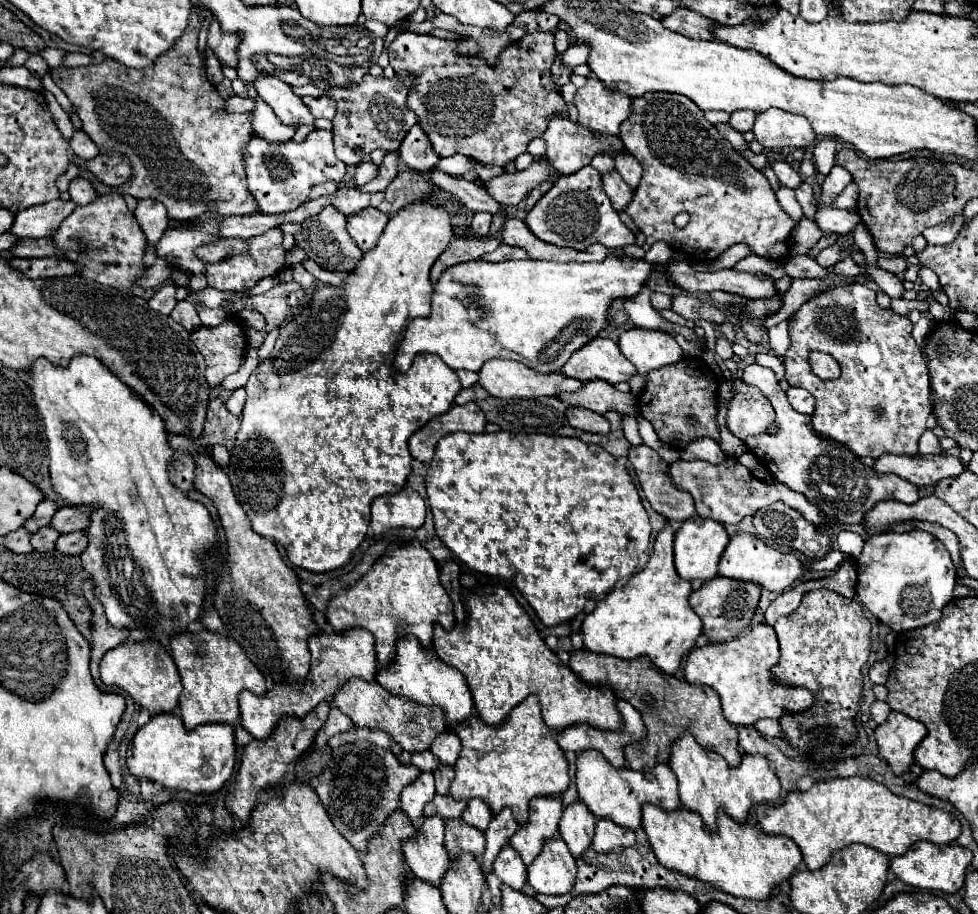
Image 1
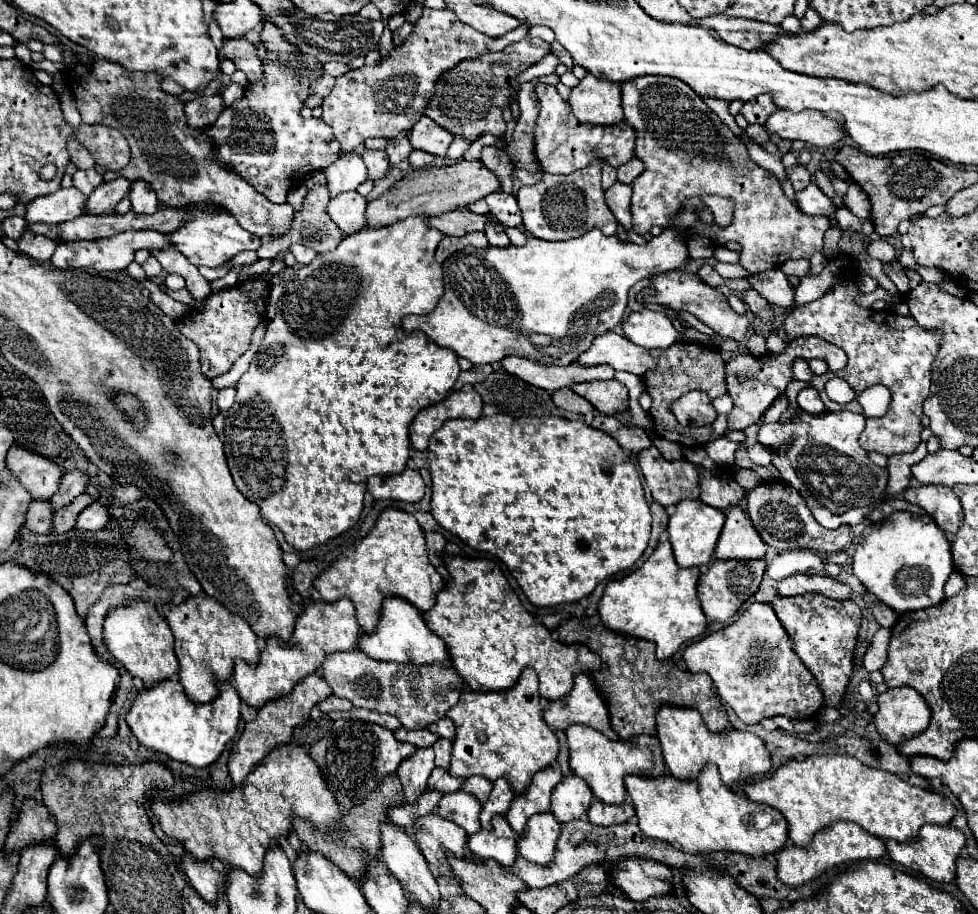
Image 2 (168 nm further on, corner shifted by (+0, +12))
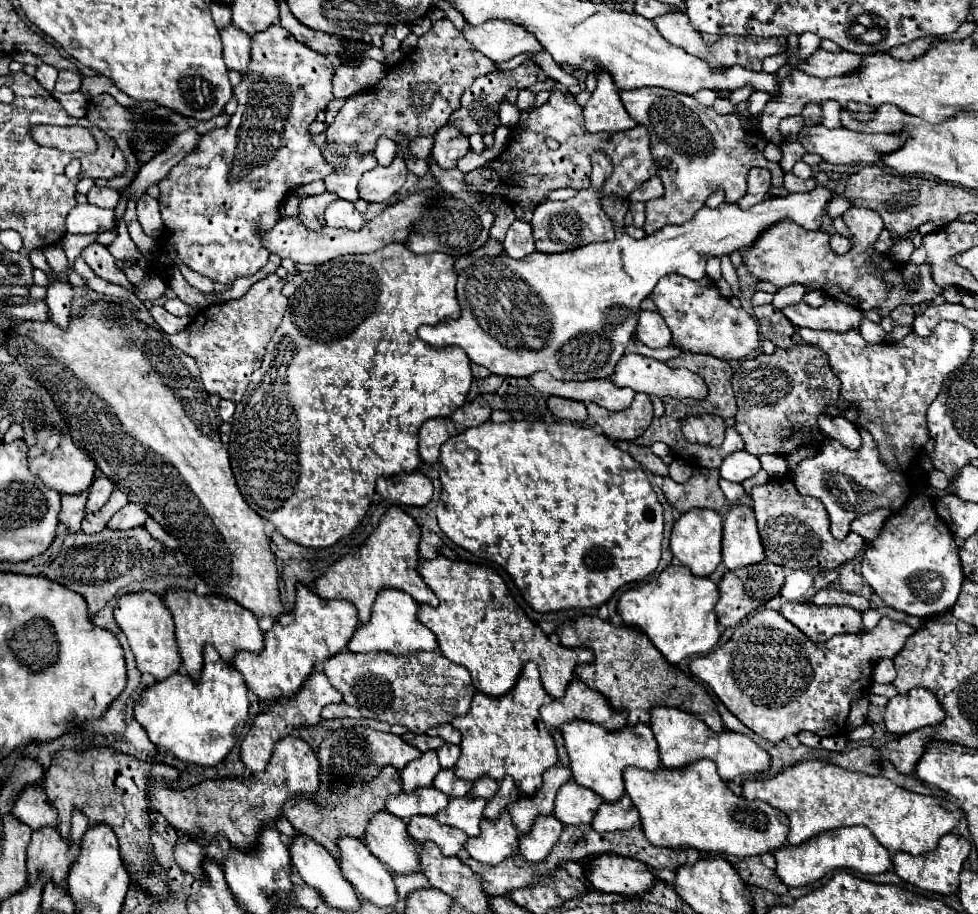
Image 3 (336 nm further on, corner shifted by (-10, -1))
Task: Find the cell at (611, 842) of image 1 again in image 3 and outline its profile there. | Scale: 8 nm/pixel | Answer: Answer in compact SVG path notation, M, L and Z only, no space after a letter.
M623 794L617 802L603 802L591 822L597 832L617 832L639 826L639 812L633 808L627 794Z

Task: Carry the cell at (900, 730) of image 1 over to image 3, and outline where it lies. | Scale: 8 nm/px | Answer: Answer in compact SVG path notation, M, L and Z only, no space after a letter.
M913 688L907 694L897 694L885 706L883 722L893 734L909 734L923 726L935 726L945 712L937 696L925 688Z

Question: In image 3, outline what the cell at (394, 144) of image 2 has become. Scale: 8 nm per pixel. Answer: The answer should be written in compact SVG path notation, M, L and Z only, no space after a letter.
M429 136L429 138L413 138L409 148L411 148L413 156L427 158L431 154L431 148L433 148L433 136Z

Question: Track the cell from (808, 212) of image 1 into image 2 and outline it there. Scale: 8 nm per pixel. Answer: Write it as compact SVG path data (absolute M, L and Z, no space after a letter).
M803 165L789 167L787 169L787 175L789 175L789 181L793 183L793 189L795 191L803 191L811 183L811 175L809 175L809 171Z

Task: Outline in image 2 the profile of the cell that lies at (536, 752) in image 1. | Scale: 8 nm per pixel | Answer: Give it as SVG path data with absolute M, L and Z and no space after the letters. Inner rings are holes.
M525 669L523 677L519 677L515 687L511 687L507 691L489 691L489 693L463 691L461 693L459 703L447 711L447 717L457 727L457 735L453 741L451 767L449 767L449 773L453 777L467 779L473 775L481 775L481 777L489 779L491 783L495 783L499 777L505 777L509 787L515 791L515 795L523 795L527 791L533 775L539 773L541 769L551 767L557 761L559 739L543 719L543 705L541 705L541 697L537 693L537 687L539 687L539 683L537 683L535 671ZM479 733L485 733L485 737L487 737L483 743L479 741Z

